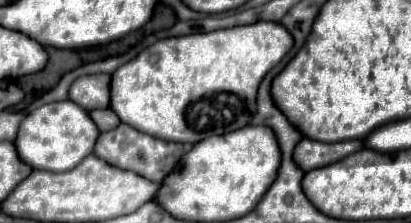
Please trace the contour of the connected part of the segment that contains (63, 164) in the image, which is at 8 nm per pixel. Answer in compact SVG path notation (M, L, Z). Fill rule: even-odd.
M72 100L52 102L30 112L20 124L16 136L16 150L24 162L30 162L34 170L50 170L50 172L66 172L76 168L86 156L94 152L96 140L100 136L98 126L90 118L88 110L78 106Z

